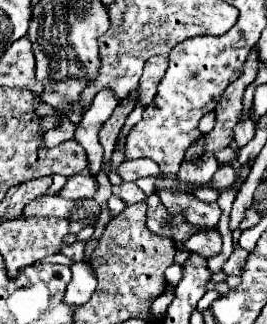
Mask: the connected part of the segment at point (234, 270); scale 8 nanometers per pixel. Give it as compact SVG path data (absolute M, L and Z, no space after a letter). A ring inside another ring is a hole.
M235 247L233 255L227 259L227 263L225 263L223 271L225 271L227 275L241 275L241 273L243 273L243 269L245 269L245 263L247 263L247 255L249 255L249 253L247 253L245 249Z

